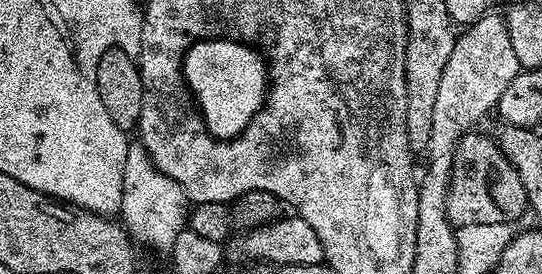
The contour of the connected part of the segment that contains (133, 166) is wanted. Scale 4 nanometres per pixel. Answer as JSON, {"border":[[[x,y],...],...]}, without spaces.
{"border":[[[138,141],[131,142],[128,161],[124,161],[120,219],[135,244],[162,253],[168,253],[172,249],[176,237],[188,223],[188,200],[184,189],[172,181],[172,177],[160,173],[154,167],[148,153]]]}

